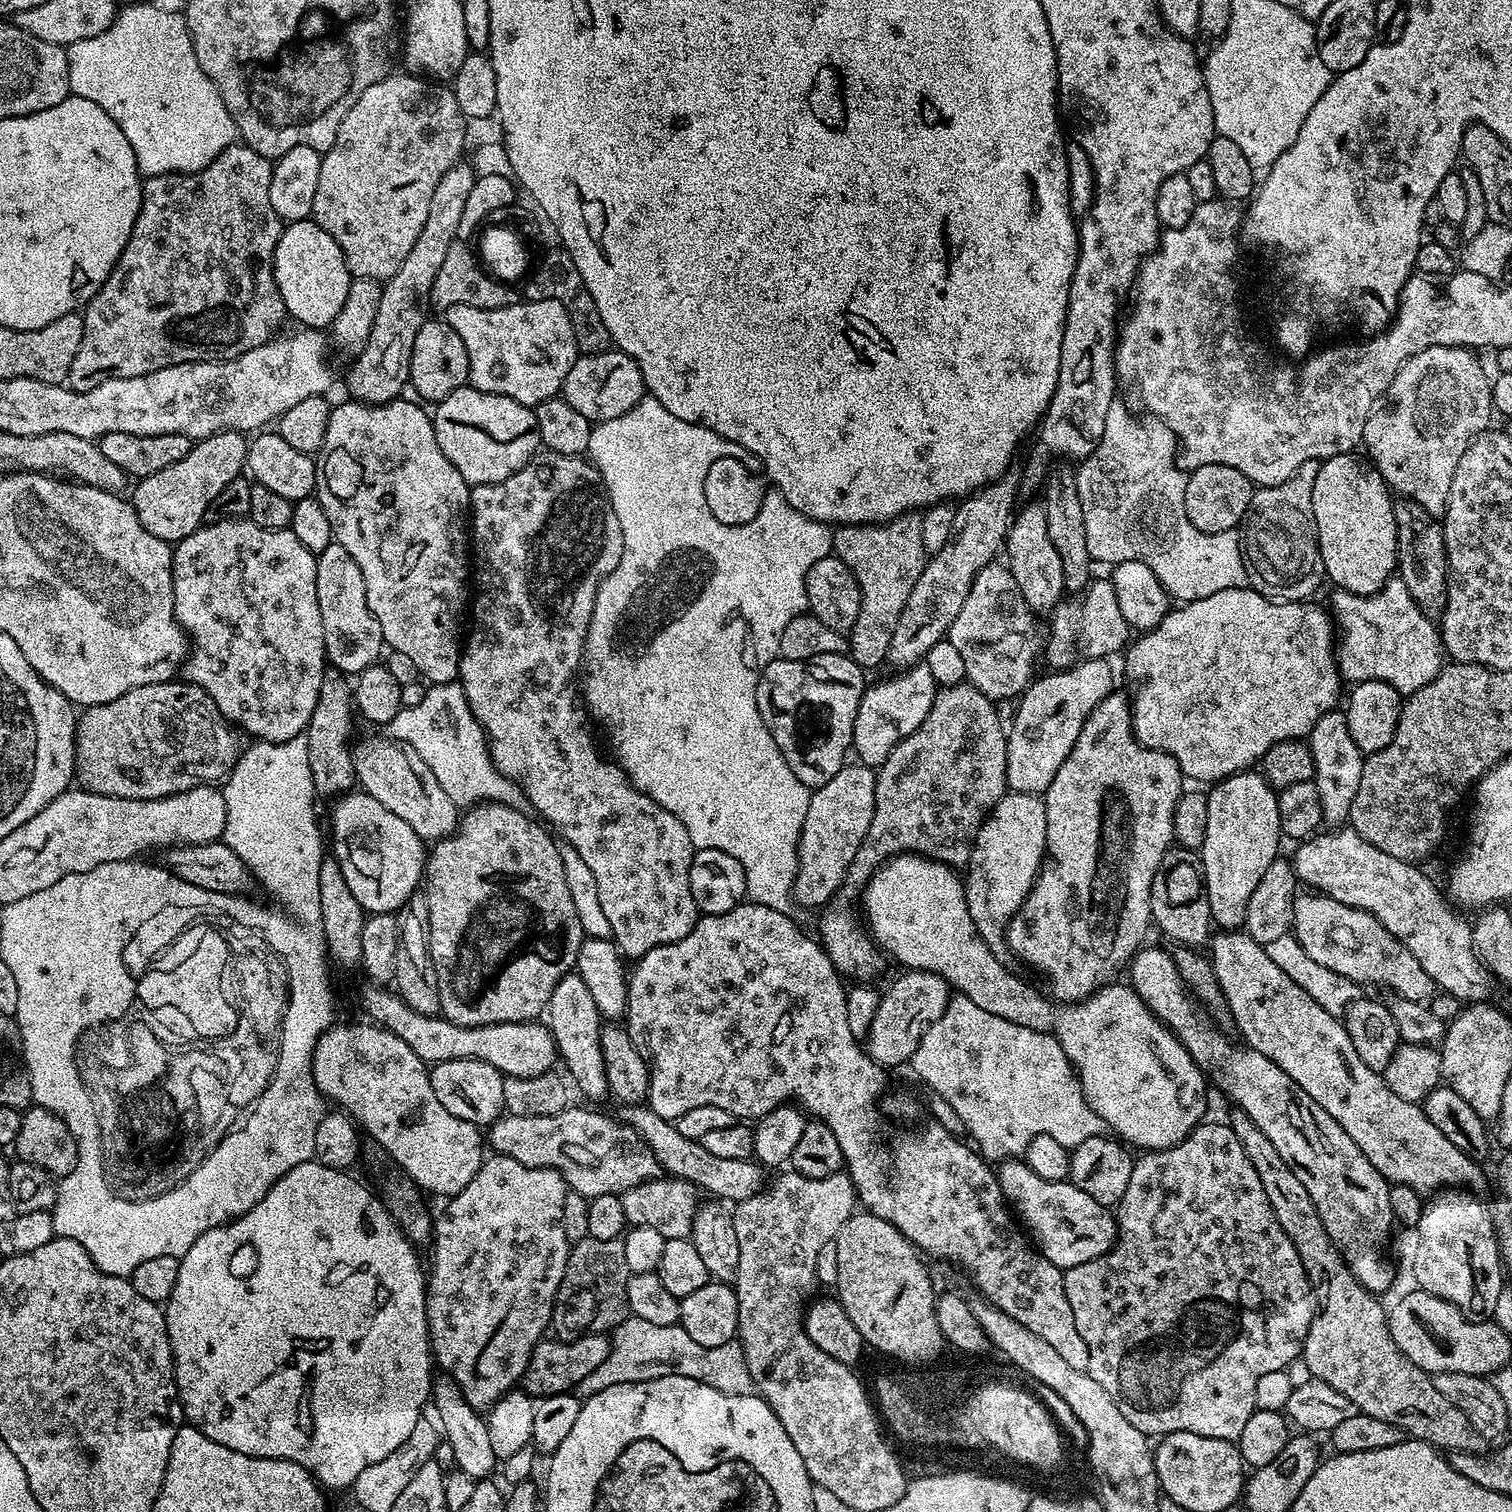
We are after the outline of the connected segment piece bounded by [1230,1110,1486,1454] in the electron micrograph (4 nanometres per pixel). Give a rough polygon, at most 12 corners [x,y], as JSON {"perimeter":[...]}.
{"perimeter":[[1245,1112],[1230,1123],[1316,1309],[1312,1379],[1437,1450],[1470,1418],[1388,1333],[1306,1186]]}

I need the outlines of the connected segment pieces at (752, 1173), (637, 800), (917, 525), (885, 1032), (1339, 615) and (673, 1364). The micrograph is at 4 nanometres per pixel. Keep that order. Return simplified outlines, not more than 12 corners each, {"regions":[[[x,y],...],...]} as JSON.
{"regions":[[[647,1106],[629,1124],[669,1177],[739,1202],[765,1187],[755,1159],[717,1158]],[[584,456],[470,492],[458,680],[621,957],[686,938],[686,826],[572,675],[624,539]],[[921,522],[839,525],[833,555],[859,584],[848,652],[885,661],[927,564]],[[908,970],[883,989],[866,1037],[885,1070],[907,1065],[950,985]],[[1393,578],[1333,591],[1336,667],[1402,694],[1440,673],[1433,617]],[[629,1315],[574,1392],[694,1378],[739,1396],[754,1388],[739,1343],[698,1346],[679,1323]]]}

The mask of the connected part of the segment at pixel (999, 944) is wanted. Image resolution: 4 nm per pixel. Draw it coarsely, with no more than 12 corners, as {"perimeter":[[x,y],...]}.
{"perimeter":[[1005,793],[979,828],[964,897],[1011,961],[1008,923],[1039,875],[1045,804]]}

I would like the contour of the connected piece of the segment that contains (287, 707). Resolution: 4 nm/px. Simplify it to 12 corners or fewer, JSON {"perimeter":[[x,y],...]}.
{"perimeter":[[202,523],[172,549],[182,665],[265,744],[326,667],[317,553]]}

